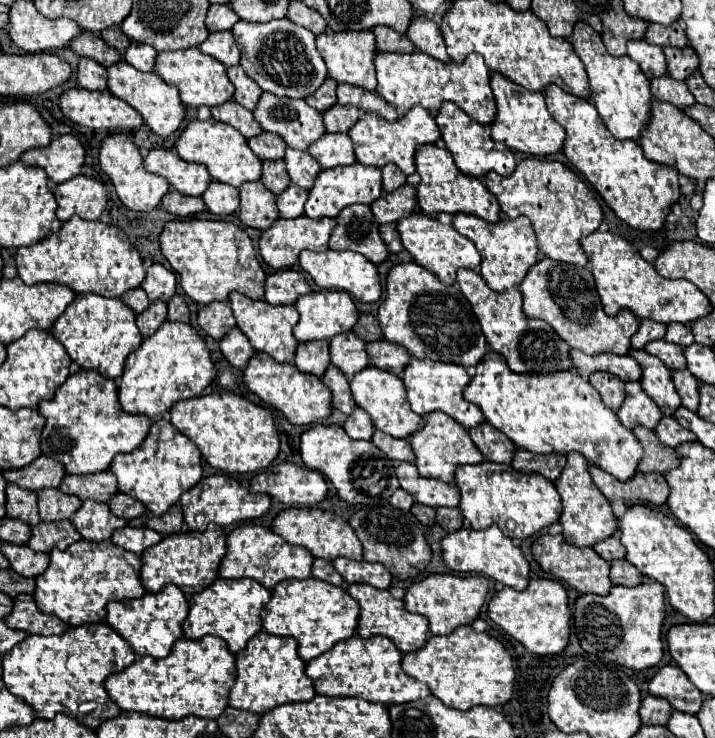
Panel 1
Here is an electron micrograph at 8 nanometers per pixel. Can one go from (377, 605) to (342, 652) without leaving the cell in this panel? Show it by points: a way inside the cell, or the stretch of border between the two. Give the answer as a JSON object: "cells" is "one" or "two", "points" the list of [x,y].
{"cells":"two","points":[[356,634],[363,637],[363,639],[382,635],[393,641],[395,647],[404,654]]}

